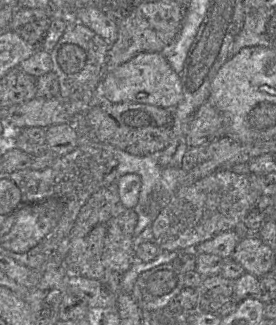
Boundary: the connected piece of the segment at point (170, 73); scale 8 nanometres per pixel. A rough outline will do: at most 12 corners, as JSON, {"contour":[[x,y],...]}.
{"contour":[[163,53],[106,71],[99,98],[167,110],[182,99]]}

